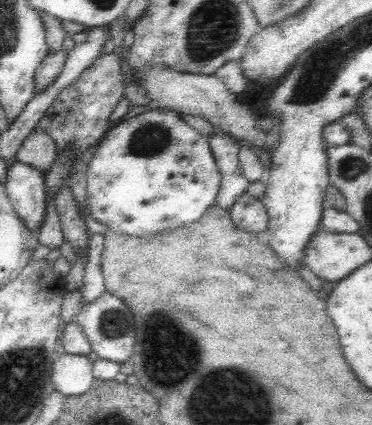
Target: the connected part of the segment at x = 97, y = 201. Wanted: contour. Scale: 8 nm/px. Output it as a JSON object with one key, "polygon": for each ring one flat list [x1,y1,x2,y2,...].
{"polygon":[[152,109,150,112,142,112,142,114,138,114,138,116,130,118,130,120,126,120,125,122,119,121,116,125,112,126,94,146,94,153,87,163,85,177,85,208,87,208,90,218,94,218,96,222,101,222,106,228,112,230,112,232,126,236,135,236,136,238,144,238,144,236,150,236,150,234,160,234,160,232,174,230,174,228,180,228,187,224,195,223,196,220,200,220,206,214,208,208,216,205,216,198,218,198,218,192,220,192,220,186,222,184,222,175,220,174,220,169,216,164,216,159,214,159,209,140,206,136,200,134,200,131,193,129,189,124,186,124,184,120,181,120,175,111,164,109]]}

